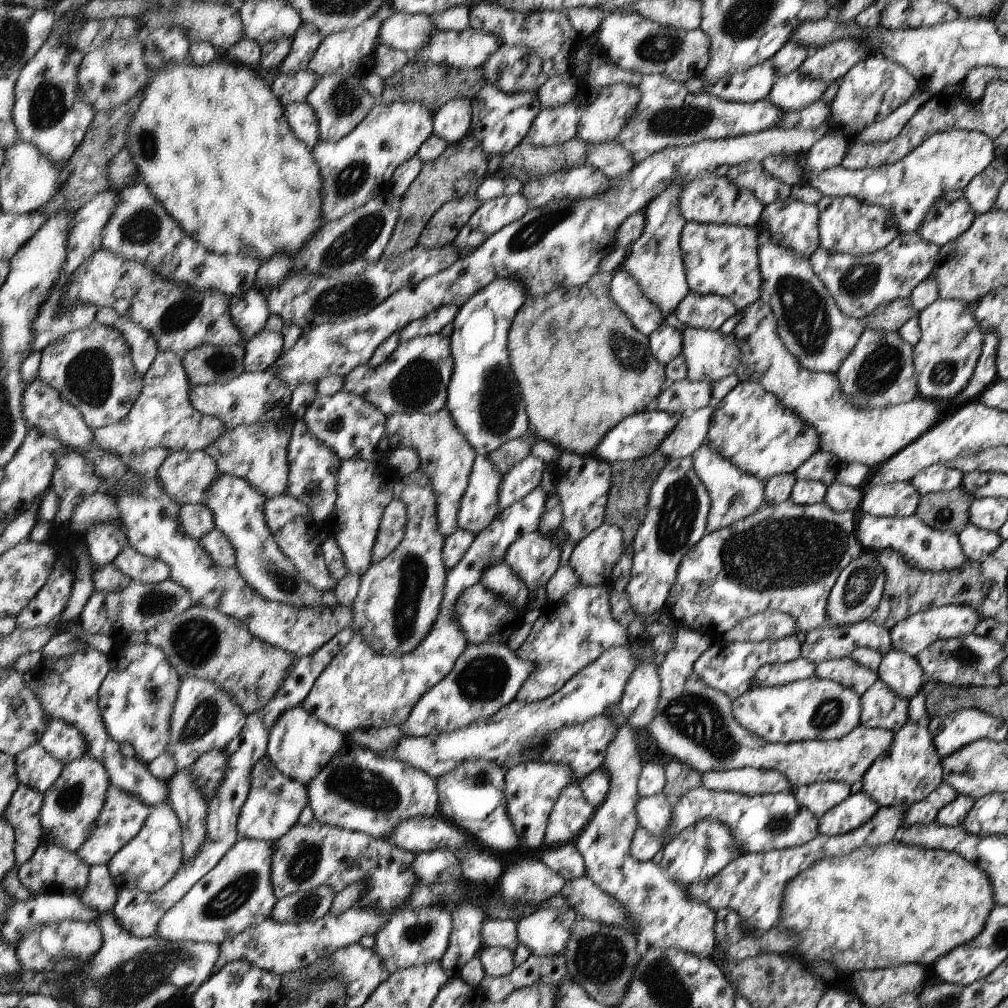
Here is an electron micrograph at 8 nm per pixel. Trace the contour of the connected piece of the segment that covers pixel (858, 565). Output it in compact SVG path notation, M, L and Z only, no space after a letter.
M864 551L861 557L850 562L842 570L841 576L837 579L826 608L829 612L828 619L840 625L852 625L866 621L880 606L885 586L886 574L884 574L883 566L878 564L872 551Z

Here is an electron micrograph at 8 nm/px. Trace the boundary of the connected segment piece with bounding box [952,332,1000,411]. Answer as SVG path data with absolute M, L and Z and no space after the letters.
M986 332L983 334L982 342L975 372L970 378L970 382L966 384L966 388L962 390L962 394L958 394L958 398L954 398L952 411L966 402L977 400L979 395L998 379L996 352L998 352L998 344L1000 344L1000 336L998 336L998 332Z

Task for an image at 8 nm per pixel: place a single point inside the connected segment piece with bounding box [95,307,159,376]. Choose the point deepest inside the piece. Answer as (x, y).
(144, 346)

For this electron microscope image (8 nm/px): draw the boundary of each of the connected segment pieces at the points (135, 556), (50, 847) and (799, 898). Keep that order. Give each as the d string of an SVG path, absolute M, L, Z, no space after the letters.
M127 545L113 563L132 581L140 583L160 583L170 577L170 568L162 560L149 558L131 545Z
M41 844L30 860L18 867L18 878L30 894L66 894L82 899L82 894L89 888L89 870L88 864L82 862L75 852L64 850L56 844Z
M893 839L887 844L854 848L852 852L844 854L841 858L838 856L824 858L824 860L816 862L814 866L806 868L804 872L800 872L794 880L788 880L786 888L784 888L784 896L782 896L782 912L780 912L777 925L782 928L782 932L796 936L796 946L794 946L796 955L801 957L806 965L810 962L826 962L826 964L834 966L841 975L849 975L857 973L858 970L884 969L905 965L909 962L934 965L942 954L949 954L950 950L970 942L972 938L976 938L982 932L982 928L986 925L986 918L990 914L990 908L994 908L994 904L991 880L988 880L986 872L982 872L974 864L967 862L960 854L943 849L902 844Z

